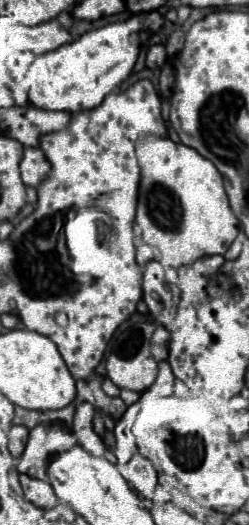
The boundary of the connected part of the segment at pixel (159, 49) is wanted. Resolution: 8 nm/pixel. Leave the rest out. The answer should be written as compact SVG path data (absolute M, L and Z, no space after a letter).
M154 44L148 48L148 54L146 54L146 66L148 68L160 68L166 60L166 48L164 44Z

